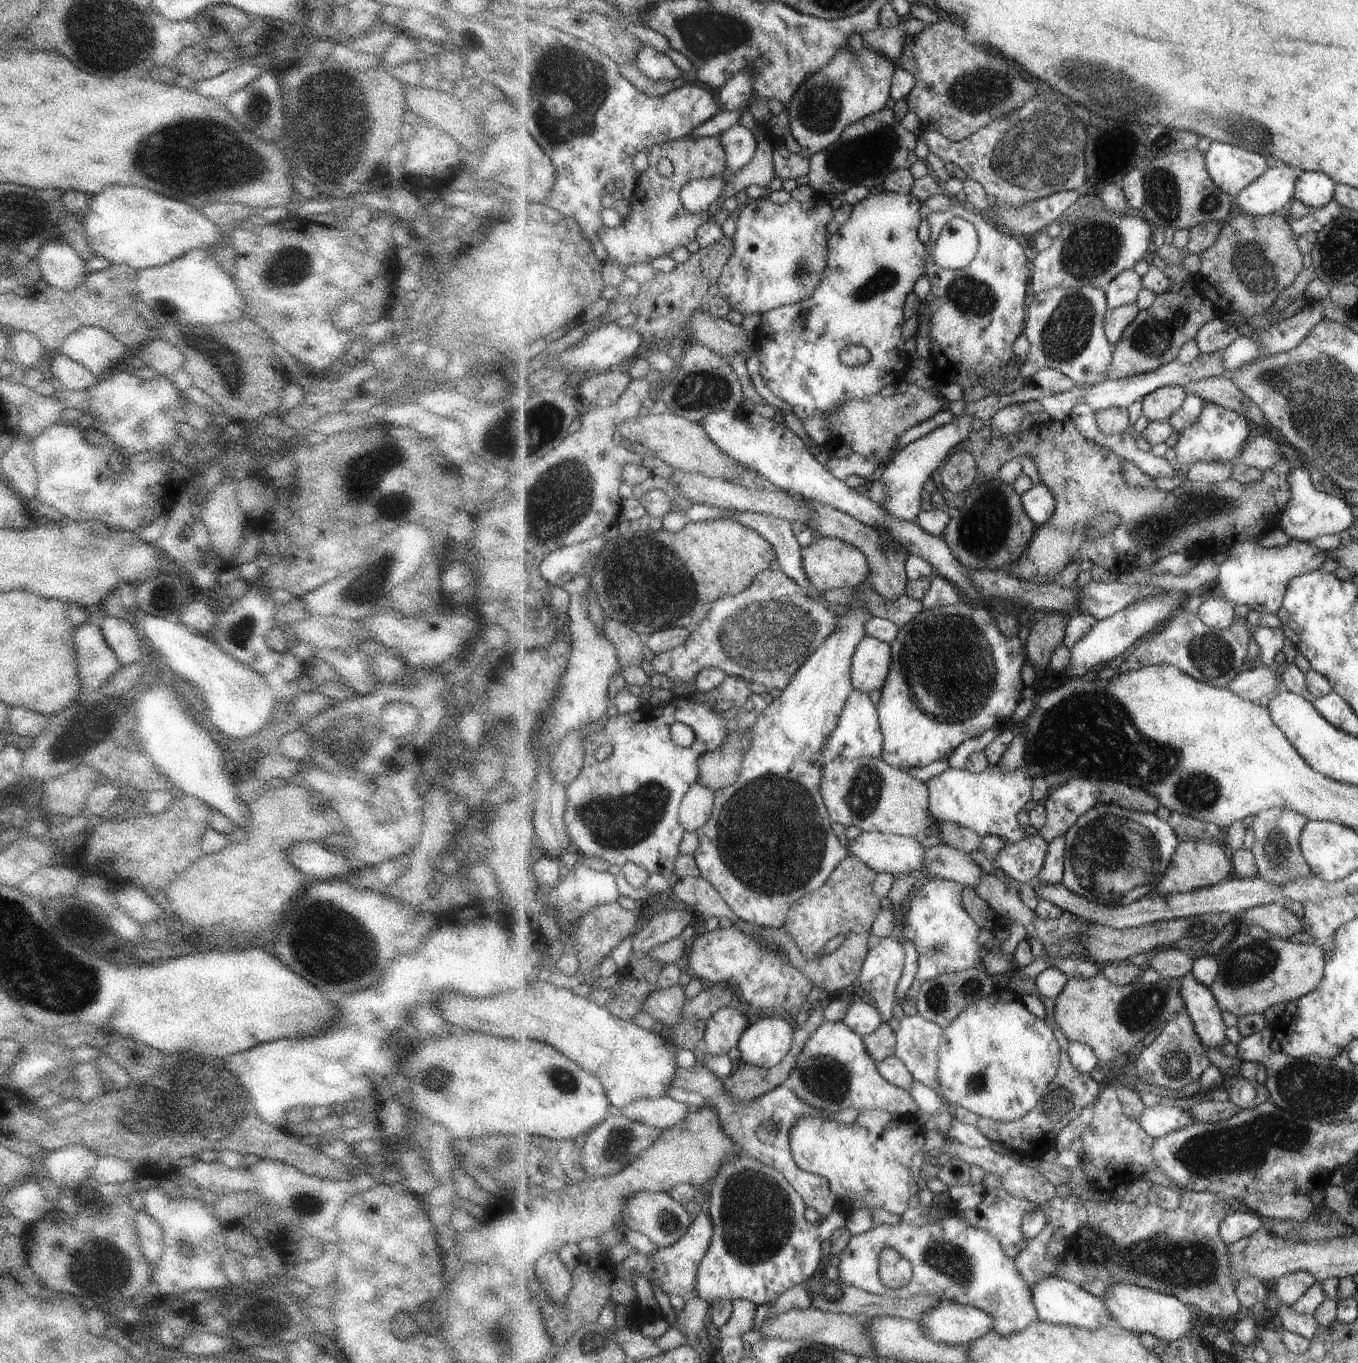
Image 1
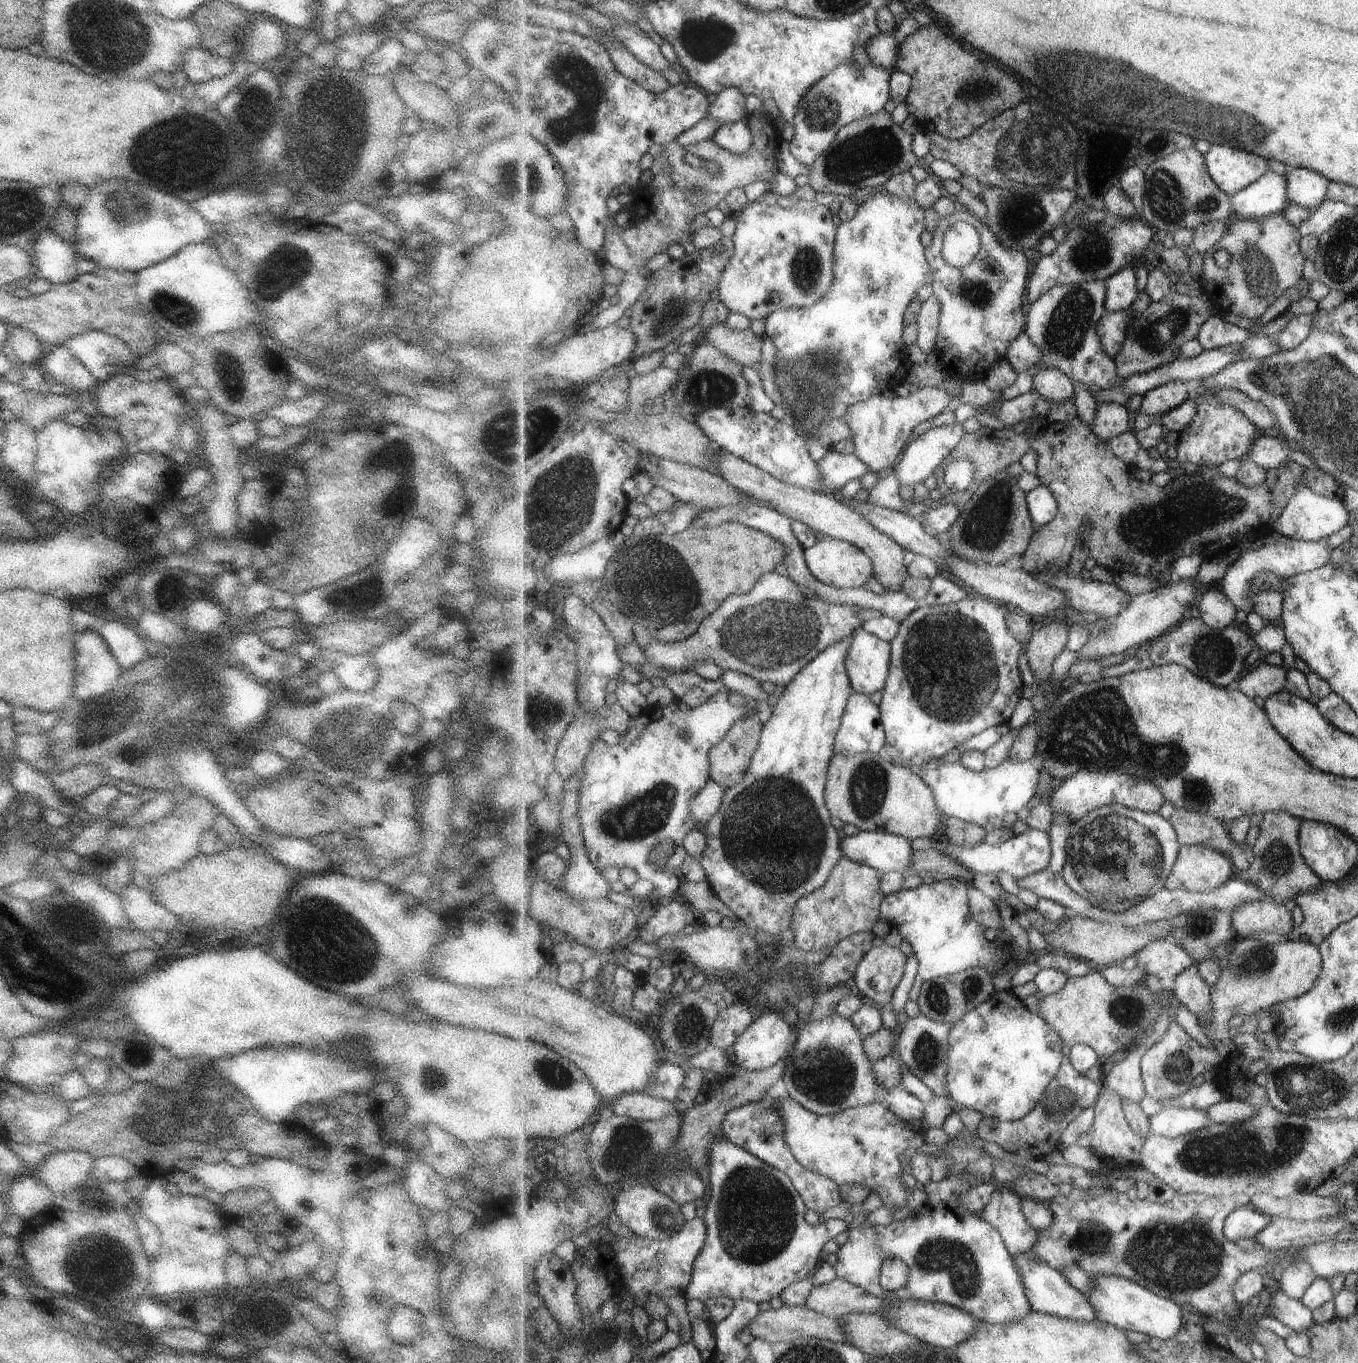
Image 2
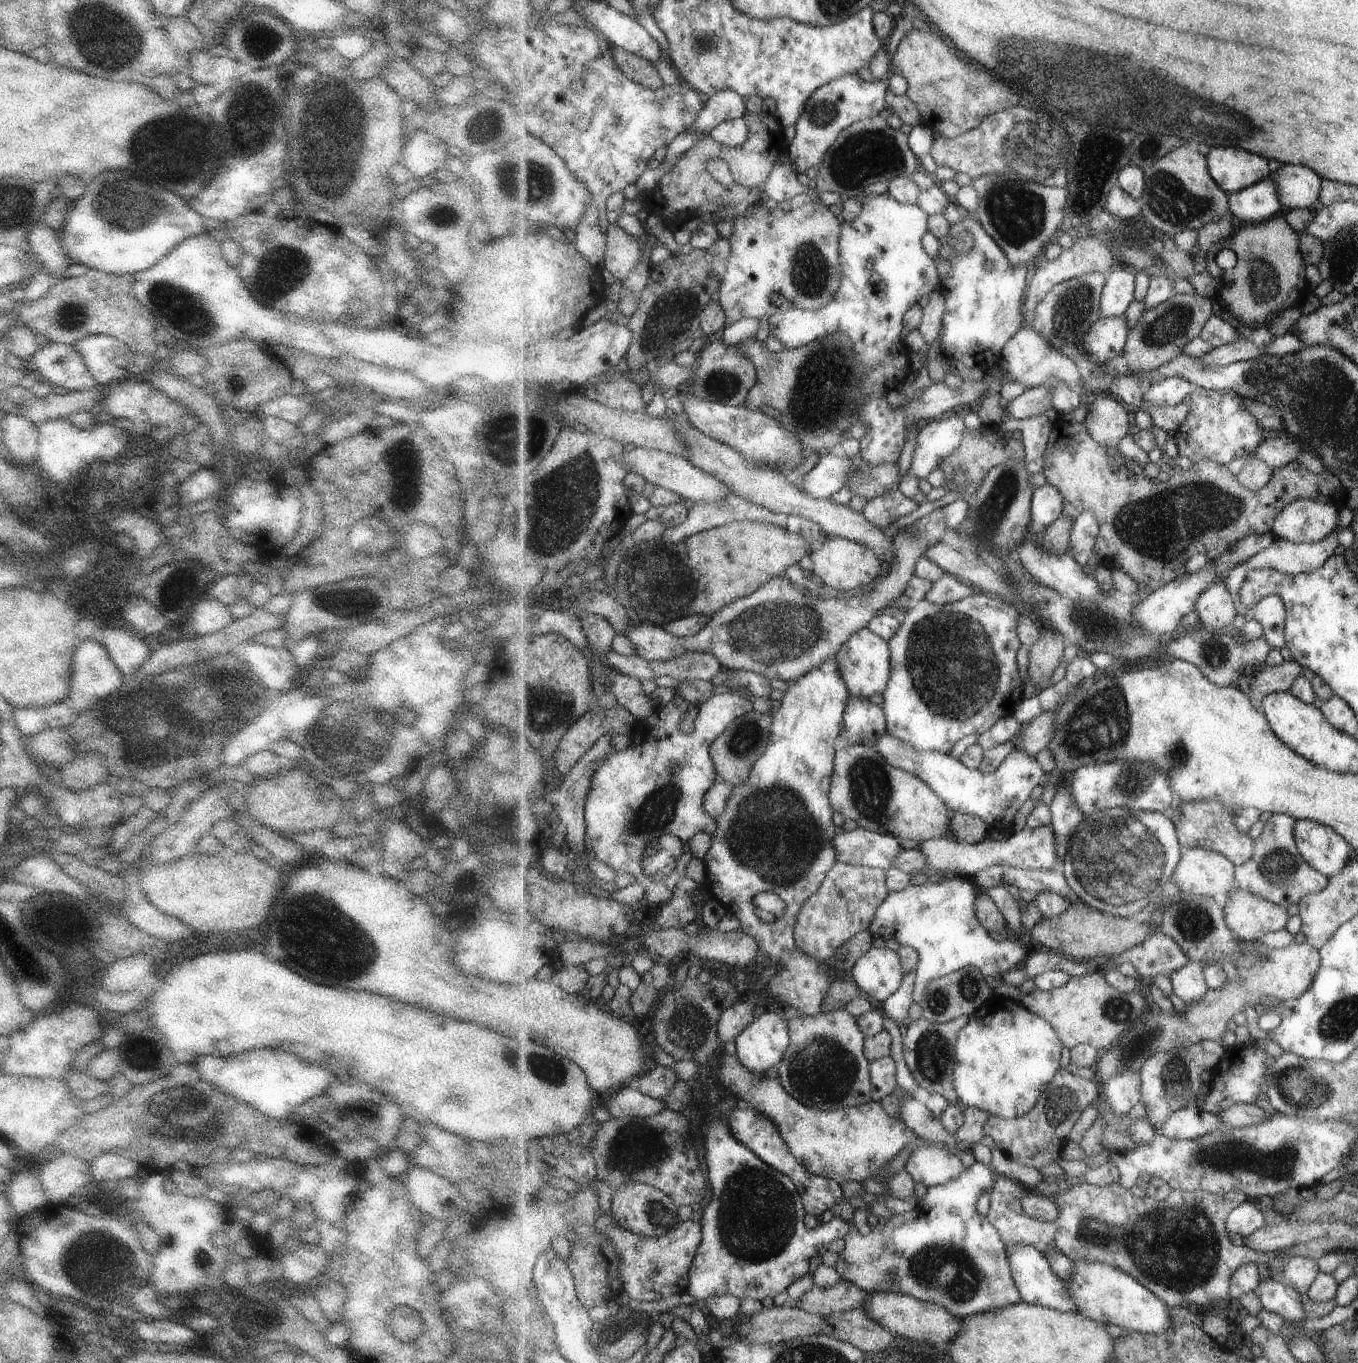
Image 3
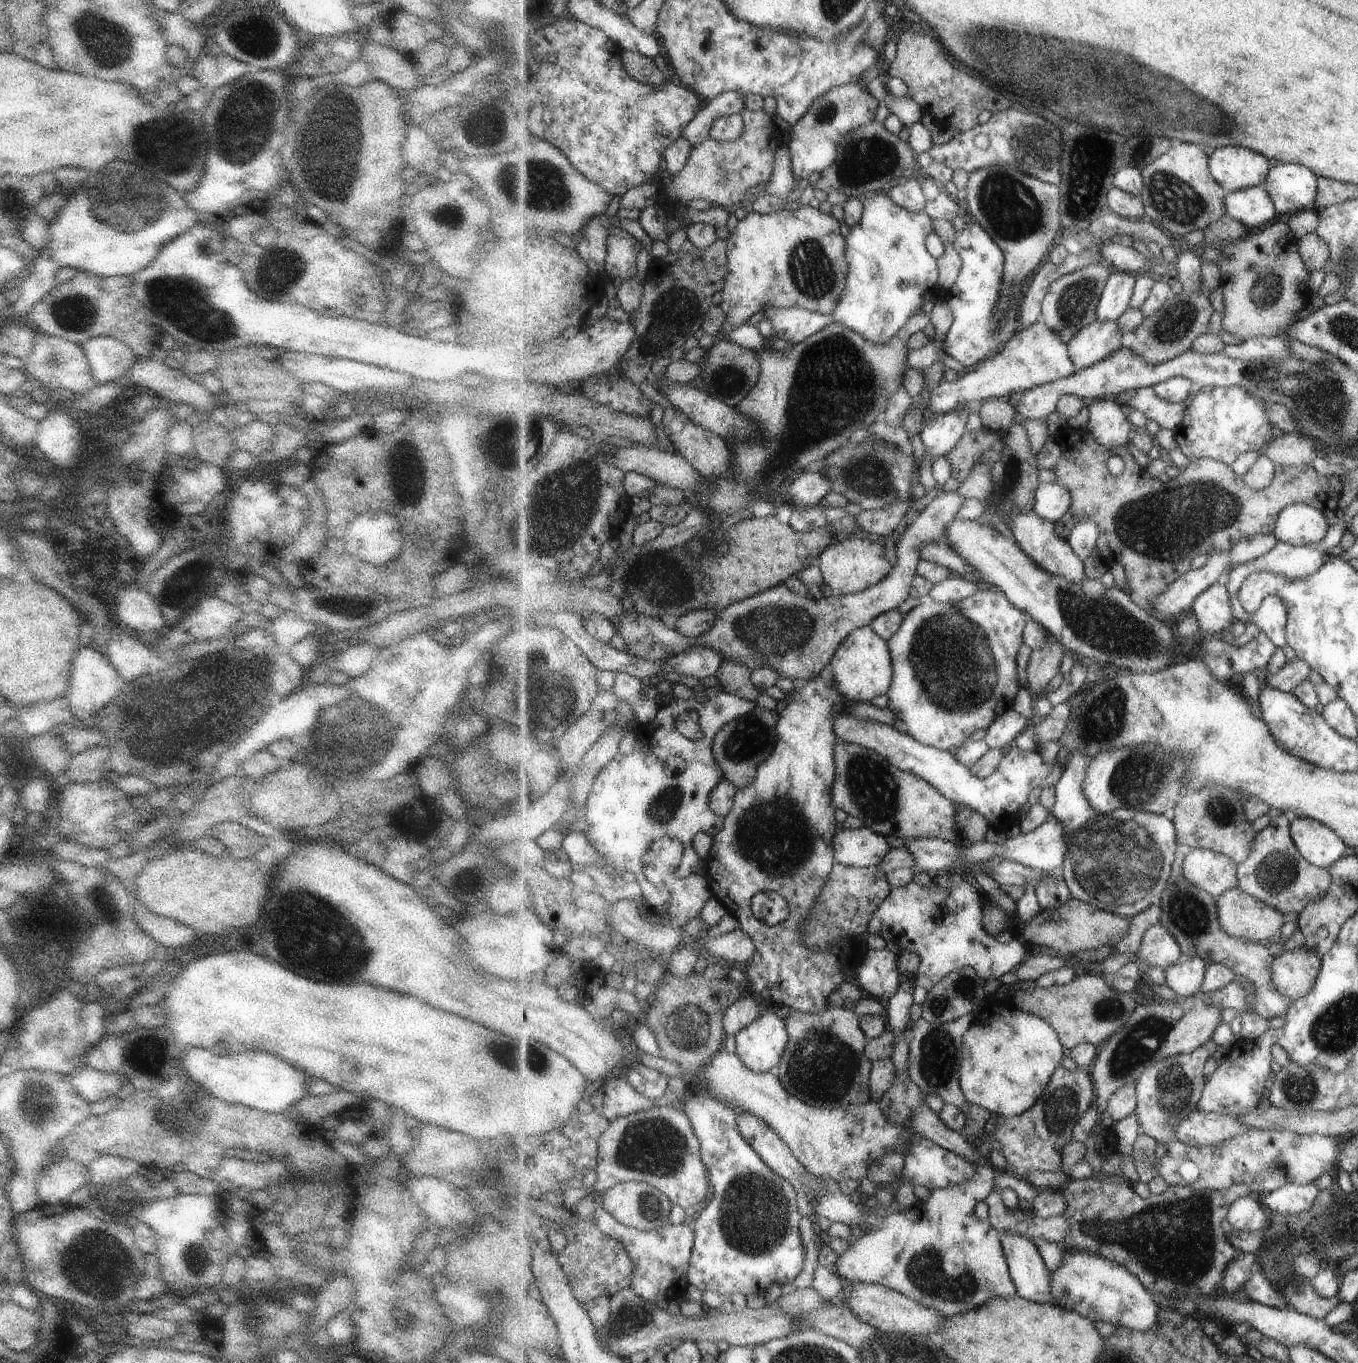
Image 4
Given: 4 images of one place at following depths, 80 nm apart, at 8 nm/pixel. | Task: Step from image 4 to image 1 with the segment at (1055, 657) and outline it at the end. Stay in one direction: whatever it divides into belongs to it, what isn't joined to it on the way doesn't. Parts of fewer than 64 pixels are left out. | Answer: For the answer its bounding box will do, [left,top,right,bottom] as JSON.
[1024,612,1071,669]

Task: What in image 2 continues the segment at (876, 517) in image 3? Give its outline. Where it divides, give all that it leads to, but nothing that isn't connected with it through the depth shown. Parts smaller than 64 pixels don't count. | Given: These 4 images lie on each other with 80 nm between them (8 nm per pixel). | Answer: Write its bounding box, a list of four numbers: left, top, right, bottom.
[867,473,929,518]

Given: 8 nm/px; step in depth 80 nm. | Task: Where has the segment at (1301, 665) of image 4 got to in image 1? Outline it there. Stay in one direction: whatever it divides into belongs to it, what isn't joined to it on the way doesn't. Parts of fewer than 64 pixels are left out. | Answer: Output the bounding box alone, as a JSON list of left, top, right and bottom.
[1227,665,1280,703]

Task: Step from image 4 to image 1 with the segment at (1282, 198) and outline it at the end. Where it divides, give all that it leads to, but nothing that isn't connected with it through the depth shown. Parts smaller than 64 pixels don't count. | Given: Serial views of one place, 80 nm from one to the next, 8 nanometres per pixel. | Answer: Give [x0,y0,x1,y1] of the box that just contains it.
[1293,171,1335,209]

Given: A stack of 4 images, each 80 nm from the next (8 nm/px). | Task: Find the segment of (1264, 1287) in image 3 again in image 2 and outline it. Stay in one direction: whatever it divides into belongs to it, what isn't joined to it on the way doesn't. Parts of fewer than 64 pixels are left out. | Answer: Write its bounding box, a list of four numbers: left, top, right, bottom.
[1268,1287,1315,1332]

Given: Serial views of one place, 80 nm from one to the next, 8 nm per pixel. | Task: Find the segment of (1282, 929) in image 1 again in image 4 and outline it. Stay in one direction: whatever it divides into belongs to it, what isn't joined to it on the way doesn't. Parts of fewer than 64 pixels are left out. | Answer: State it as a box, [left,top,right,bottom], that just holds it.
[1216,886,1288,944]

